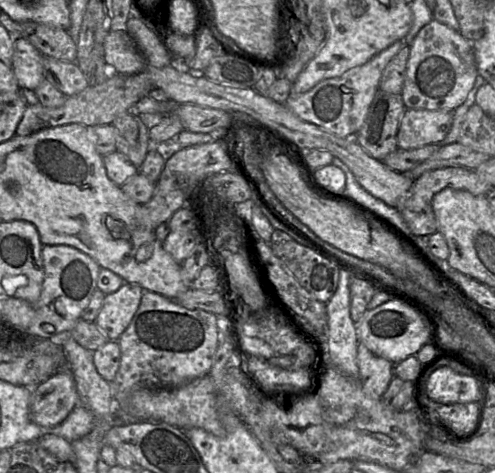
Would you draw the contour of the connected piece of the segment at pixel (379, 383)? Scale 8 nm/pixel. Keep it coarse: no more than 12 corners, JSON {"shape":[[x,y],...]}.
{"shape":[[360,341],[357,363],[364,392],[381,399],[394,364]]}

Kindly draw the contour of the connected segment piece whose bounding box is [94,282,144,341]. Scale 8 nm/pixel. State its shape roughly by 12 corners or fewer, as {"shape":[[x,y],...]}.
{"shape":[[125,282],[105,295],[94,321],[117,341],[144,290]]}

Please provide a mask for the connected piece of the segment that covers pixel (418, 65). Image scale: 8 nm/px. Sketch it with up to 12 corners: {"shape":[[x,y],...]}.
{"shape":[[431,21],[409,48],[406,109],[455,110],[478,75],[473,42]]}

